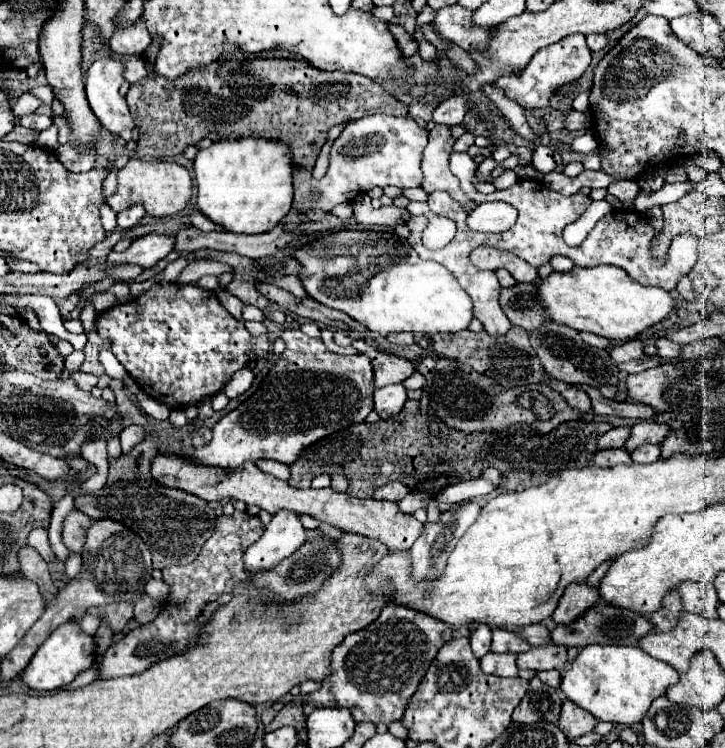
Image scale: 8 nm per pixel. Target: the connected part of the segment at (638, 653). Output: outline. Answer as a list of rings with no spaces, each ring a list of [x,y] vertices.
[[[587,645],[561,675],[563,695],[589,711],[599,721],[633,725],[639,723],[651,701],[665,695],[665,689],[677,683],[679,673],[667,663],[653,659],[635,645]]]

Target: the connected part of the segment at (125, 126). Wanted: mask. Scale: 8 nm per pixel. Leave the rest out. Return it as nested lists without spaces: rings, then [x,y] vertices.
[[[99,57],[85,75],[86,97],[99,123],[125,139],[131,139],[133,117],[125,99],[119,95],[125,65],[113,57]]]

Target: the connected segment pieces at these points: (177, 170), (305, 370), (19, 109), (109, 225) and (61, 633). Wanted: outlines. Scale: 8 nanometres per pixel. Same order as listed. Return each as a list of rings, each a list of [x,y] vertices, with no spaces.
[[[129,159],[129,163],[117,171],[117,191],[111,197],[107,197],[107,205],[115,213],[121,213],[131,205],[143,205],[149,215],[167,217],[185,209],[191,195],[193,195],[193,183],[187,167],[175,161]]]
[[[283,329],[279,337],[285,341],[283,355],[275,361],[267,377],[261,381],[257,391],[247,397],[237,409],[221,417],[213,425],[213,439],[203,447],[185,447],[183,457],[201,465],[215,467],[239,467],[247,461],[257,459],[275,459],[279,463],[291,465],[293,459],[301,455],[305,447],[315,443],[321,437],[327,437],[339,429],[345,429],[353,423],[365,421],[373,409],[373,369],[367,355],[337,355],[327,351],[323,339],[307,337],[299,329]]]
[[[23,93],[17,103],[13,105],[13,117],[19,119],[23,115],[29,115],[29,113],[35,113],[35,109],[41,105],[39,99],[35,99],[31,93]]]
[[[103,205],[103,207],[101,207],[101,219],[103,219],[103,227],[105,227],[105,231],[107,231],[107,233],[113,233],[113,231],[117,229],[115,215],[113,215],[113,211],[109,211],[109,207],[107,207],[107,205]]]
[[[69,621],[57,627],[43,645],[35,651],[33,659],[25,667],[25,671],[19,675],[21,681],[35,689],[35,691],[57,691],[65,685],[69,685],[79,673],[91,669],[95,665],[95,643],[91,635],[85,635],[77,623]]]

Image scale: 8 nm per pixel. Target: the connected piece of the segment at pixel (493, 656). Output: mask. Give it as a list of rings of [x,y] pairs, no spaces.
[[[487,653],[481,659],[481,669],[489,675],[499,675],[499,677],[517,677],[519,669],[515,665],[517,655],[515,653]]]

